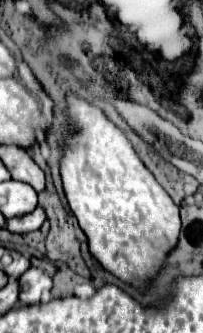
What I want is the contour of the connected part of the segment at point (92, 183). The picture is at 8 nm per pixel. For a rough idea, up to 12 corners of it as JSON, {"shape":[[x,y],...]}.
{"shape":[[67,90],[59,172],[89,252],[143,286],[179,208],[99,106]]}

